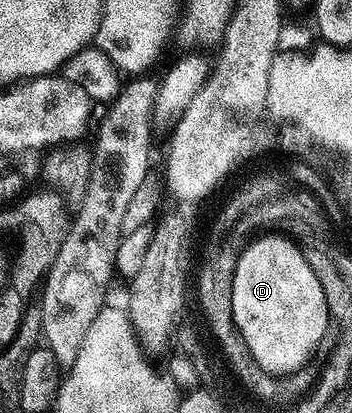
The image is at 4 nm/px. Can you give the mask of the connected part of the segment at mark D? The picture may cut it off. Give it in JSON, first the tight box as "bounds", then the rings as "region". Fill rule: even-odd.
{"bounds":[235,233,330,373],"region":[[[260,233],[252,239],[236,274],[235,307],[240,327],[244,327],[248,342],[256,352],[252,360],[262,370],[271,373],[287,373],[307,364],[312,359],[312,350],[323,341],[324,334],[330,331],[326,297],[323,296],[318,278],[306,257],[295,248],[293,240],[283,233]]]}

